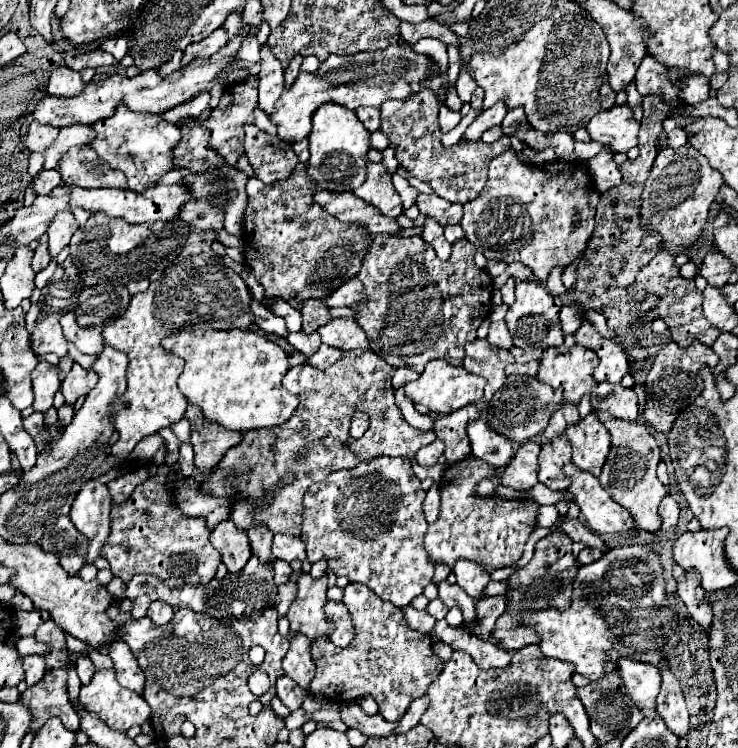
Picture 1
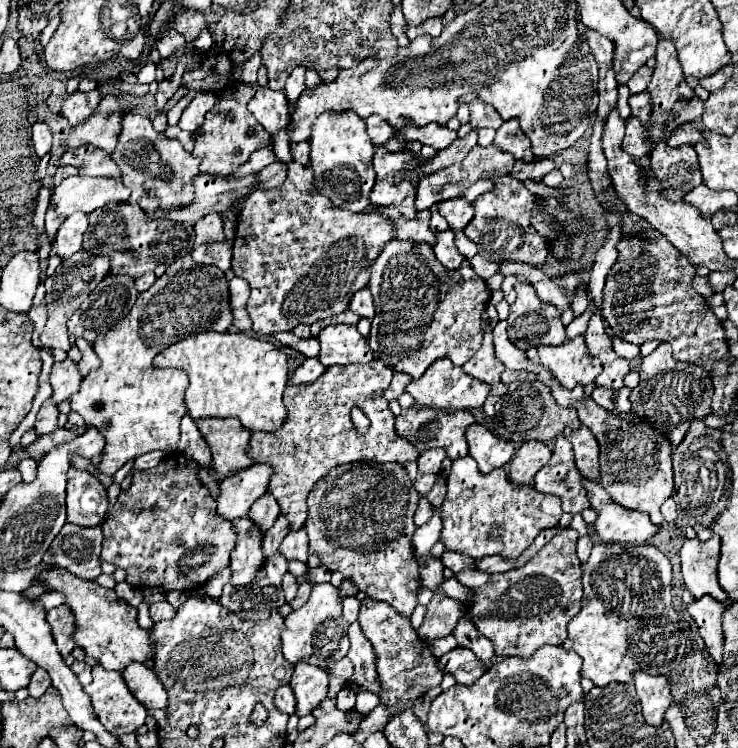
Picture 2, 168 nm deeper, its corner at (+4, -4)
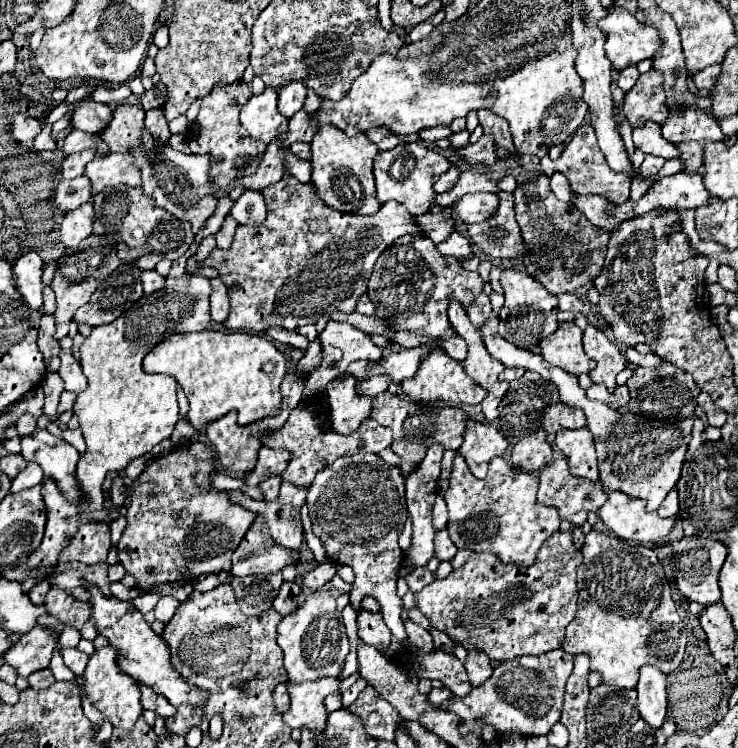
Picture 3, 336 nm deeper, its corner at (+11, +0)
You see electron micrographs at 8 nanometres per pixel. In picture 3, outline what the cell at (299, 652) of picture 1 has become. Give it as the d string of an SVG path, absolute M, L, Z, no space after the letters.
M321 678L321 680L309 680L305 684L289 684L289 696L291 706L283 714L285 724L291 728L311 728L313 732L321 732L327 722L327 710L325 710L325 696L337 692L339 678Z

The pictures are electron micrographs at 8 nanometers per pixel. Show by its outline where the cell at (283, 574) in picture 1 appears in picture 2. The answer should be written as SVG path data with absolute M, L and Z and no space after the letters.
M290 572L284 576L282 588L284 588L284 592L286 592L286 600L288 600L288 602L292 602L292 600L294 600L294 596L296 596L296 590L298 590L298 582L296 582L296 578L294 578Z

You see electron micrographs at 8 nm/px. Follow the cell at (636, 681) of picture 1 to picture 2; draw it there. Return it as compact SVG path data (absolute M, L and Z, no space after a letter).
M636 672L634 676L638 700L642 704L644 718L650 726L662 726L664 714L672 704L670 682L666 676L650 676L646 672Z

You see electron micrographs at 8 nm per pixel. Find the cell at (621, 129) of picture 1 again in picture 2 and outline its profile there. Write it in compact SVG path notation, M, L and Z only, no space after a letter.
M628 118L626 136L624 136L624 152L636 158L642 158L642 156L648 156L654 148L656 144L648 142L648 128L642 126L636 118Z

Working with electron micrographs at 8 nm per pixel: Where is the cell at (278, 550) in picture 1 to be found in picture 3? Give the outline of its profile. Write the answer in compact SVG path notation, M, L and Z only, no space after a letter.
M228 491L233 503L236 503L254 513L259 513L265 518L265 524L269 528L269 534L273 536L275 544L281 544L289 550L299 550L304 540L304 530L300 517L288 519L277 518L279 510L279 499L273 502L253 500L241 491Z

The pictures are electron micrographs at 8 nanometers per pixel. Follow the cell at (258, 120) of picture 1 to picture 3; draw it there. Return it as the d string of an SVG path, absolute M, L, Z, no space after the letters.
M285 150L285 168L289 174L297 176L301 182L311 182L311 164L305 160L293 158L293 152Z

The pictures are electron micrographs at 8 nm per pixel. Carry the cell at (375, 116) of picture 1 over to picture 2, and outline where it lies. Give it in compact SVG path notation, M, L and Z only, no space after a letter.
M370 116L364 122L368 126L368 136L370 136L374 146L384 146L390 138L396 136L396 130L386 120L382 120L380 116Z

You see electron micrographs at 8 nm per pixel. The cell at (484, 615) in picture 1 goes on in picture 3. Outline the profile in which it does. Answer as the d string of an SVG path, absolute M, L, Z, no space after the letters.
M467 652L465 670L469 674L469 682L473 686L477 686L477 684L485 682L491 676L493 666L491 666L489 656L485 656L485 652Z

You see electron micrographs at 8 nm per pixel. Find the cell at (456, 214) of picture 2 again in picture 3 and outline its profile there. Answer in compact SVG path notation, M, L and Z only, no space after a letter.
M465 194L453 204L453 210L461 222L477 224L497 210L497 194Z

